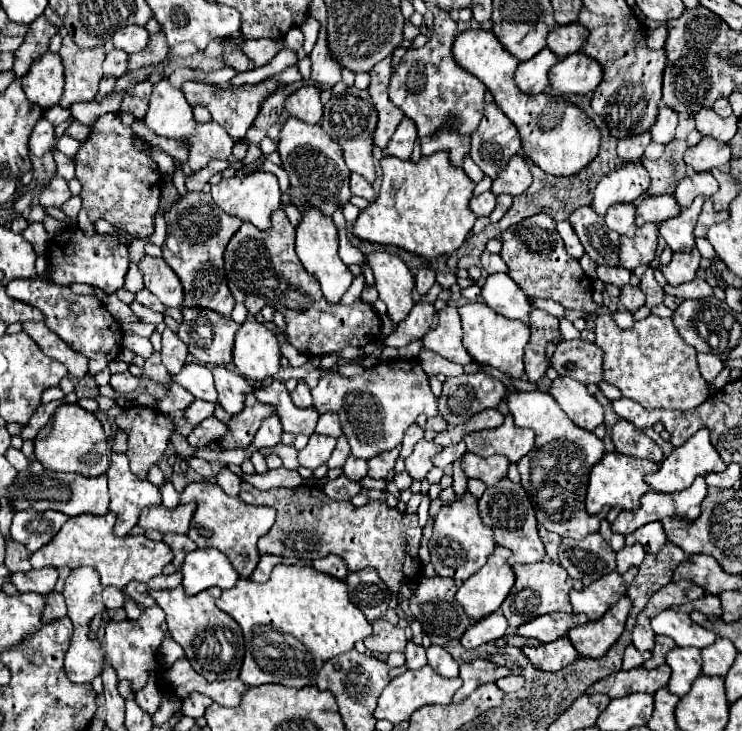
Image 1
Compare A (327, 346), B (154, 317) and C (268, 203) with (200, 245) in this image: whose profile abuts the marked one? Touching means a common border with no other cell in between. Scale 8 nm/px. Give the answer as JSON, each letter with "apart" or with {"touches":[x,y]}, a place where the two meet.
{"A":{"touches":[229,288]},"B":"apart","C":{"touches":[222,210]}}

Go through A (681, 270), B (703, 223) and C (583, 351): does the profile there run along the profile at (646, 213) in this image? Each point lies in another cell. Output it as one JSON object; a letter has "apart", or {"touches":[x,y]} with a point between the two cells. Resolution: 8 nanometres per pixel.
{"A":"apart","B":"apart","C":"apart"}

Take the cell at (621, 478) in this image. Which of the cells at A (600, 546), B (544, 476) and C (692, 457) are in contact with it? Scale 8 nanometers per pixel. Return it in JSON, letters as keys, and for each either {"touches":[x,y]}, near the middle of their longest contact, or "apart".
{"A":"apart","B":{"touches":[587,486]},"C":{"touches":[647,473]}}

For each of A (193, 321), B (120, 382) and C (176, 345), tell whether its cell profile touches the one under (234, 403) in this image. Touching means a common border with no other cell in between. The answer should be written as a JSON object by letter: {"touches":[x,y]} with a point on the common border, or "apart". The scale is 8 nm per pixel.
{"A":{"touches":[220,365]},"B":"apart","C":"apart"}

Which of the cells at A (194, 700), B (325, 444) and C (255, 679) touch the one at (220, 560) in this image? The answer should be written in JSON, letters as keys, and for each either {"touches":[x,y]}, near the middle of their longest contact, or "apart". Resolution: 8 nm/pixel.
{"A":"apart","B":"apart","C":{"touches":[232,586]}}

